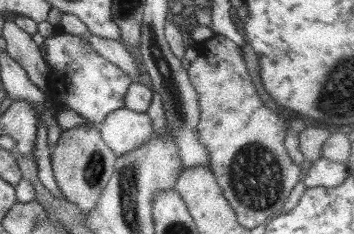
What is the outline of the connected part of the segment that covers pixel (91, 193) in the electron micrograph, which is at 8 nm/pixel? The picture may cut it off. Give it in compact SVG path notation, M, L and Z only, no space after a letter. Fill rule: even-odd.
M90 126L64 131L51 154L53 176L63 199L77 205L84 213L92 212L98 207L100 196L114 173L116 162L117 157L102 141L98 127Z

